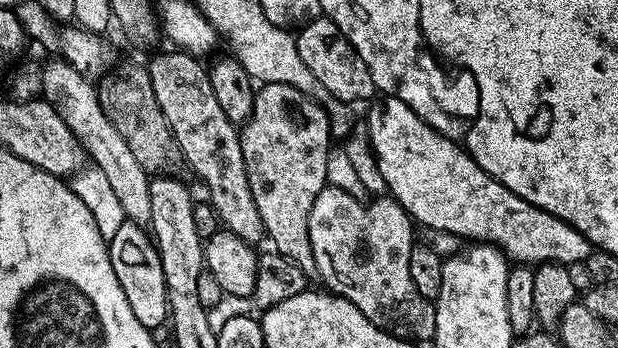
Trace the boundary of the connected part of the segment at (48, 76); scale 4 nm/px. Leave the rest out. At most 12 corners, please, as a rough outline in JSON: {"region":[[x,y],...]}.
{"region":[[57,57],[40,94],[107,177],[126,220],[148,224],[150,172],[103,113],[96,86]]}

